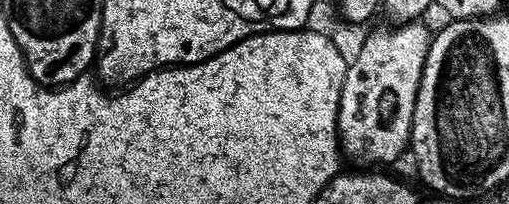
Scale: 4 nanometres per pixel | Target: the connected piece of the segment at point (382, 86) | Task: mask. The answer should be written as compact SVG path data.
M402 22L374 32L346 66L338 103L340 148L362 166L390 164L407 151L414 103L432 39L422 22Z

